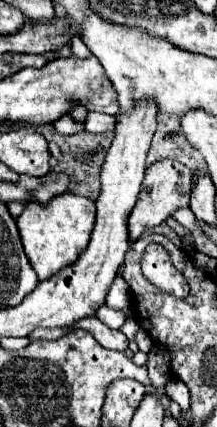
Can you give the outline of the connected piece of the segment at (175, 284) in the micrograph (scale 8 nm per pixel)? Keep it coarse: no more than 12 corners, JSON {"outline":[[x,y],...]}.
{"outline":[[151,243],[141,257],[143,275],[161,291],[185,297],[183,275],[167,251]]}

